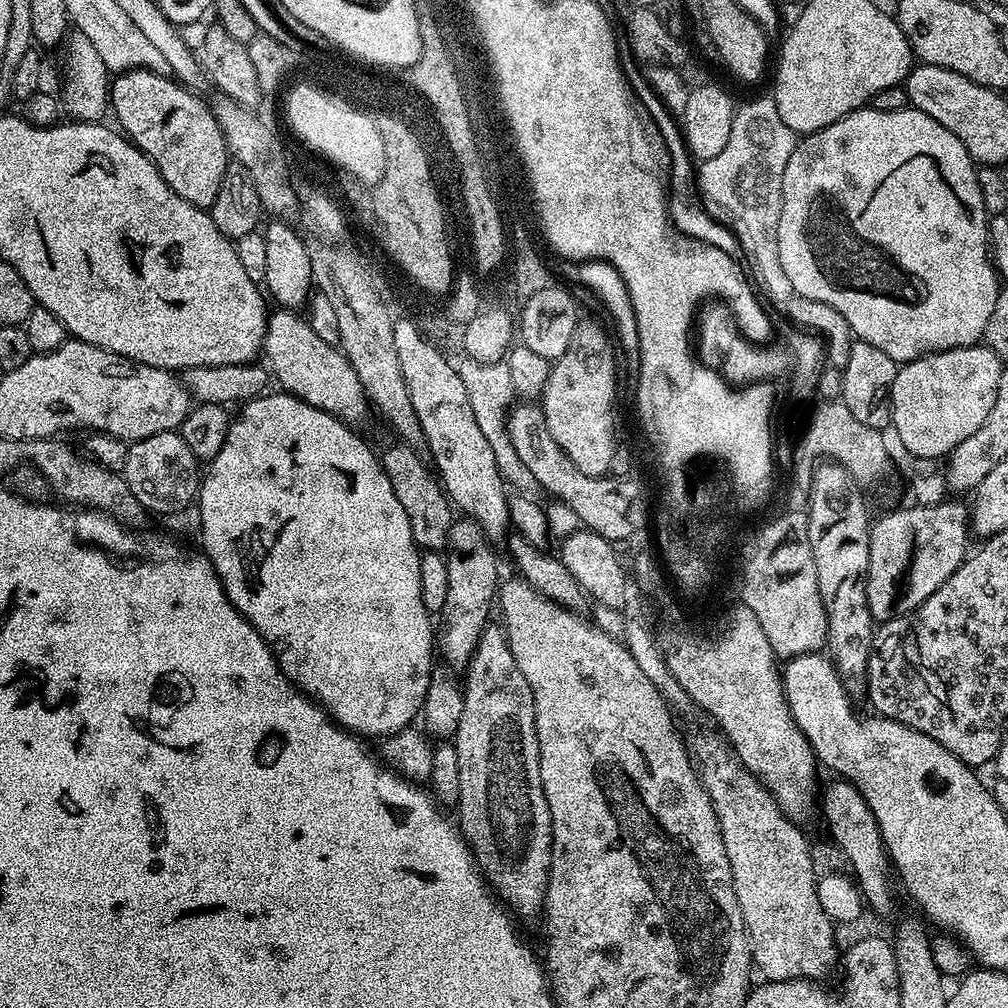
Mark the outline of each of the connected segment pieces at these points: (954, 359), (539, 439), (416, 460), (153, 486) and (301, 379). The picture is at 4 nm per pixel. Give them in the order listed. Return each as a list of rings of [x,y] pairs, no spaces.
[[[986,346],[951,348],[901,363],[892,387],[891,425],[897,428],[906,452],[937,461],[951,456],[959,444],[986,422],[1004,367],[1001,357]]]
[[[516,402],[508,409],[508,437],[510,442],[514,442],[514,450],[518,453],[518,458],[526,465],[526,470],[534,474],[534,478],[540,483],[541,489],[545,493],[549,492],[549,497],[562,500],[578,514],[581,525],[589,532],[597,532],[602,538],[613,542],[628,540],[644,523],[648,520],[648,508],[644,505],[644,492],[640,489],[640,484],[636,478],[617,478],[611,474],[603,476],[587,476],[570,462],[566,450],[554,442],[554,434],[550,434],[550,426],[546,426],[544,409],[536,402]]]
[[[396,442],[393,448],[382,452],[382,463],[390,478],[390,486],[394,486],[394,494],[398,494],[398,502],[402,502],[402,510],[406,510],[406,518],[410,518],[410,534],[417,549],[425,553],[426,551],[443,553],[448,547],[454,508],[437,475],[426,460],[424,465],[424,460],[425,457],[421,453],[409,448],[403,442]]]
[[[179,431],[163,432],[154,434],[150,438],[133,440],[128,444],[122,475],[124,481],[130,486],[130,494],[134,494],[136,501],[144,507],[145,513],[157,512],[158,515],[164,516],[167,512],[182,511],[191,500],[193,503],[197,499],[202,479],[202,464],[194,454],[190,454],[190,446],[186,446],[186,442],[182,442]]]
[[[276,310],[269,315],[268,329],[264,335],[262,349],[263,359],[270,369],[281,389],[290,396],[299,396],[300,399],[310,402],[310,406],[318,406],[318,410],[326,410],[332,416],[349,426],[358,426],[370,413],[370,401],[364,393],[362,382],[358,382],[358,374],[354,374],[354,366],[345,358],[343,351],[337,346],[322,342],[311,328],[309,321],[296,310]]]

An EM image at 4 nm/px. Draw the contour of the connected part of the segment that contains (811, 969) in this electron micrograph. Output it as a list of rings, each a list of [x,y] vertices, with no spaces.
[[[713,732],[698,733],[693,740],[687,741],[686,747],[720,822],[722,842],[726,856],[730,858],[734,894],[738,894],[738,906],[742,906],[742,918],[748,927],[748,940],[752,943],[755,967],[759,971],[761,968],[768,980],[823,981],[823,976],[838,964],[837,925],[826,914],[826,910],[822,910],[822,902],[816,893],[818,871],[816,872],[816,864],[812,861],[812,852],[808,849],[808,840],[800,829],[803,827],[785,816],[767,788],[736,758],[731,745],[721,735]]]

